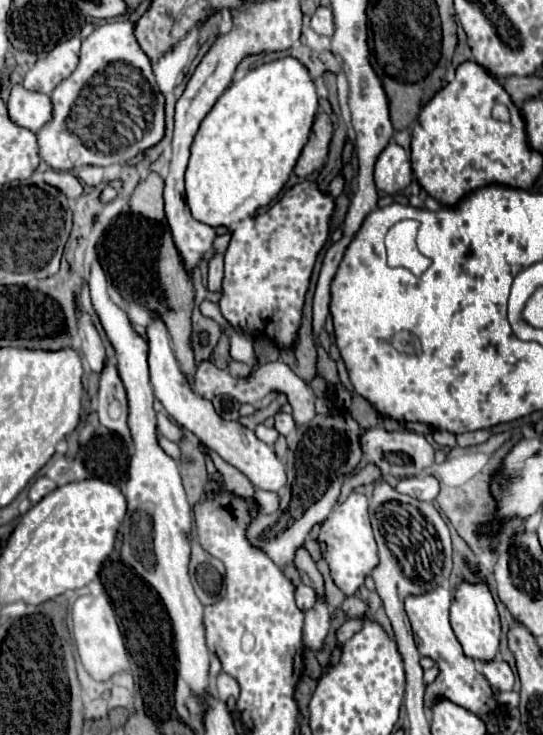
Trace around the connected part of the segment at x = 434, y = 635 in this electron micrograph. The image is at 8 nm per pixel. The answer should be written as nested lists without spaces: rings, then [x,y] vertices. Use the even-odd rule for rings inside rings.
[[[443,587],[433,589],[431,593],[419,595],[419,597],[407,597],[405,611],[411,621],[415,645],[421,655],[431,657],[437,667],[439,675],[433,683],[425,687],[425,707],[433,707],[441,699],[449,699],[451,703],[475,713],[479,719],[489,719],[493,715],[501,715],[503,707],[497,699],[493,699],[493,689],[485,675],[481,675],[475,669],[475,663],[471,657],[467,657],[449,625],[449,605],[451,605],[451,593]]]

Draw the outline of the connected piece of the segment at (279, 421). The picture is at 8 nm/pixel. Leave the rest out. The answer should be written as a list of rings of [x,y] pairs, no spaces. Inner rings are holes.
[[[277,413],[275,415],[275,427],[277,427],[277,431],[279,433],[289,433],[289,431],[293,431],[295,429],[295,421],[293,421],[293,417],[289,417],[287,413]]]

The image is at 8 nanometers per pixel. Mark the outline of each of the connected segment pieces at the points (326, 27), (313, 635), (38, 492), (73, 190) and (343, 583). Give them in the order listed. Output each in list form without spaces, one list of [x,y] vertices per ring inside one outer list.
[[[319,7],[313,17],[311,17],[311,29],[319,35],[325,35],[325,37],[331,37],[335,27],[333,27],[333,13],[329,7]]]
[[[317,601],[313,609],[305,613],[305,627],[303,627],[303,643],[311,651],[321,651],[325,645],[325,637],[329,631],[331,615],[325,601]]]
[[[39,477],[33,485],[31,485],[31,489],[29,489],[29,501],[35,505],[35,503],[39,503],[47,493],[51,493],[53,489],[57,487],[57,483],[55,481],[51,481],[51,479],[47,479],[47,477]]]
[[[47,169],[43,173],[43,179],[47,185],[59,189],[67,199],[77,199],[83,193],[83,187],[79,183],[79,179],[73,173],[63,173],[63,171],[55,171],[55,169]]]
[[[351,493],[321,523],[321,531],[317,537],[317,541],[321,545],[321,555],[331,569],[331,579],[345,593],[345,597],[355,595],[359,591],[359,587],[365,583],[365,577],[379,565],[377,543],[373,539],[367,505],[369,505],[369,499],[365,495]]]

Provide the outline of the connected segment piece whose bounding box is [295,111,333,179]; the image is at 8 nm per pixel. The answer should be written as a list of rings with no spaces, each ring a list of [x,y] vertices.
[[[317,111],[309,139],[301,151],[301,157],[295,165],[295,175],[301,179],[307,179],[309,175],[315,175],[329,153],[329,141],[331,141],[331,133],[333,133],[333,123],[329,119],[327,113]]]

